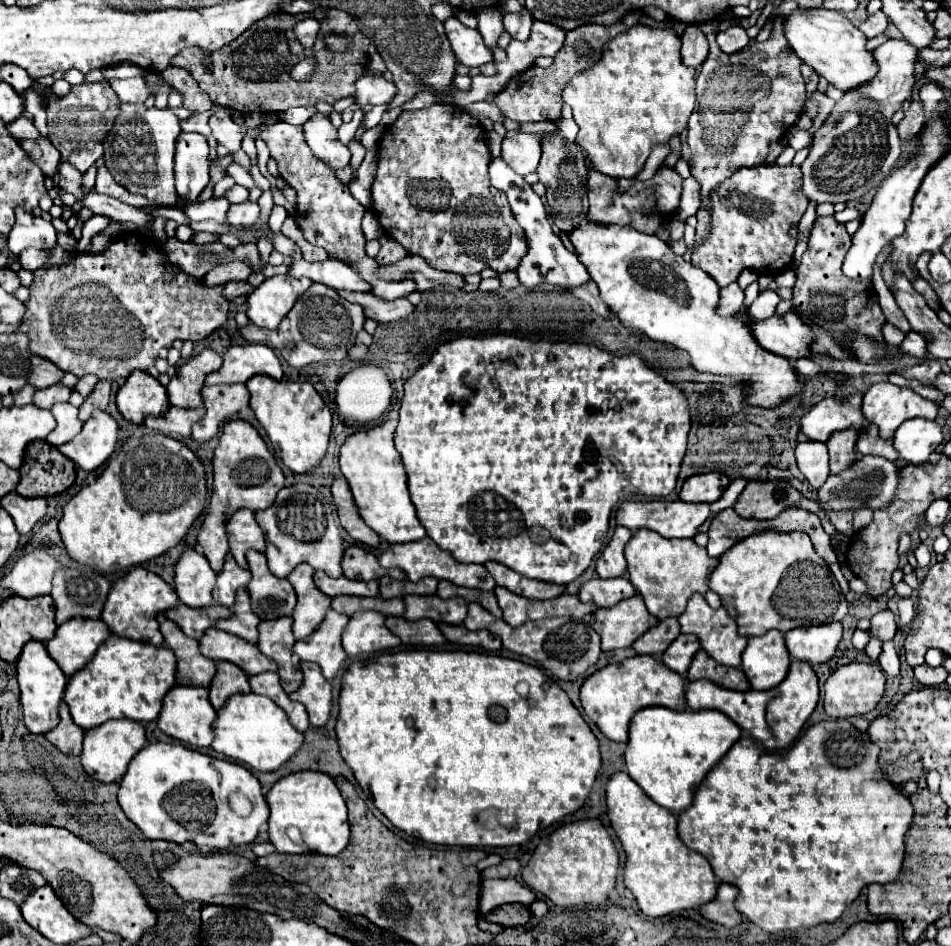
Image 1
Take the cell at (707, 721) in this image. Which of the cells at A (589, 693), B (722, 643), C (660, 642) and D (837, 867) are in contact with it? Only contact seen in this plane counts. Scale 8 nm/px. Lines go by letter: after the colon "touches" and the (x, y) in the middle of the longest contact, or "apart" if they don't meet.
A: touches (648, 707)
B: apart
C: apart
D: touches (706, 775)

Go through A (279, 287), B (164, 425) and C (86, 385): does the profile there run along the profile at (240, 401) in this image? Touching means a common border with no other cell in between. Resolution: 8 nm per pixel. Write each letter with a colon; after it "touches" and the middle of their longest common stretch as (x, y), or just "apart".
A: apart
B: touches (198, 422)
C: apart

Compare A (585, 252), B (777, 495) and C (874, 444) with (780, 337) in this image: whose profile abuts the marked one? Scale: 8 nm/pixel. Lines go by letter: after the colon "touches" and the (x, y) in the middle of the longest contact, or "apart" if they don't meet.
A: touches (763, 347)
B: apart
C: apart

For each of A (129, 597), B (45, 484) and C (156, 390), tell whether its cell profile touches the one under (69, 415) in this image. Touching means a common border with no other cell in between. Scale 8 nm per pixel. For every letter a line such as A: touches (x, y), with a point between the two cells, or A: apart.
A: apart
B: touches (50, 444)
C: apart

